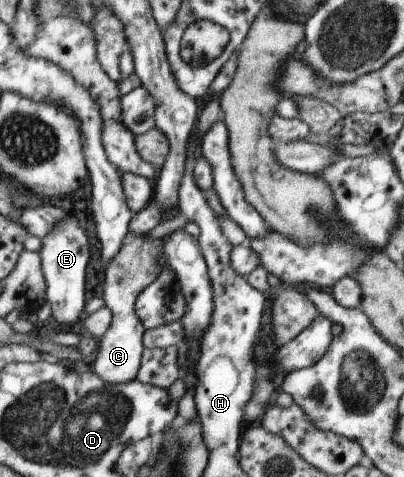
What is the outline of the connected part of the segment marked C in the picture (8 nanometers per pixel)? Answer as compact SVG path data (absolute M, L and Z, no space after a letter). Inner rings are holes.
M127 232L123 248L109 266L106 267L106 280L103 296L106 306L113 312L113 322L109 332L98 340L98 351L94 359L94 371L109 384L133 382L138 378L144 353L145 324L137 314L137 299L143 290L151 286L162 273L159 266L159 248L164 240L151 239L148 234L139 236Z

